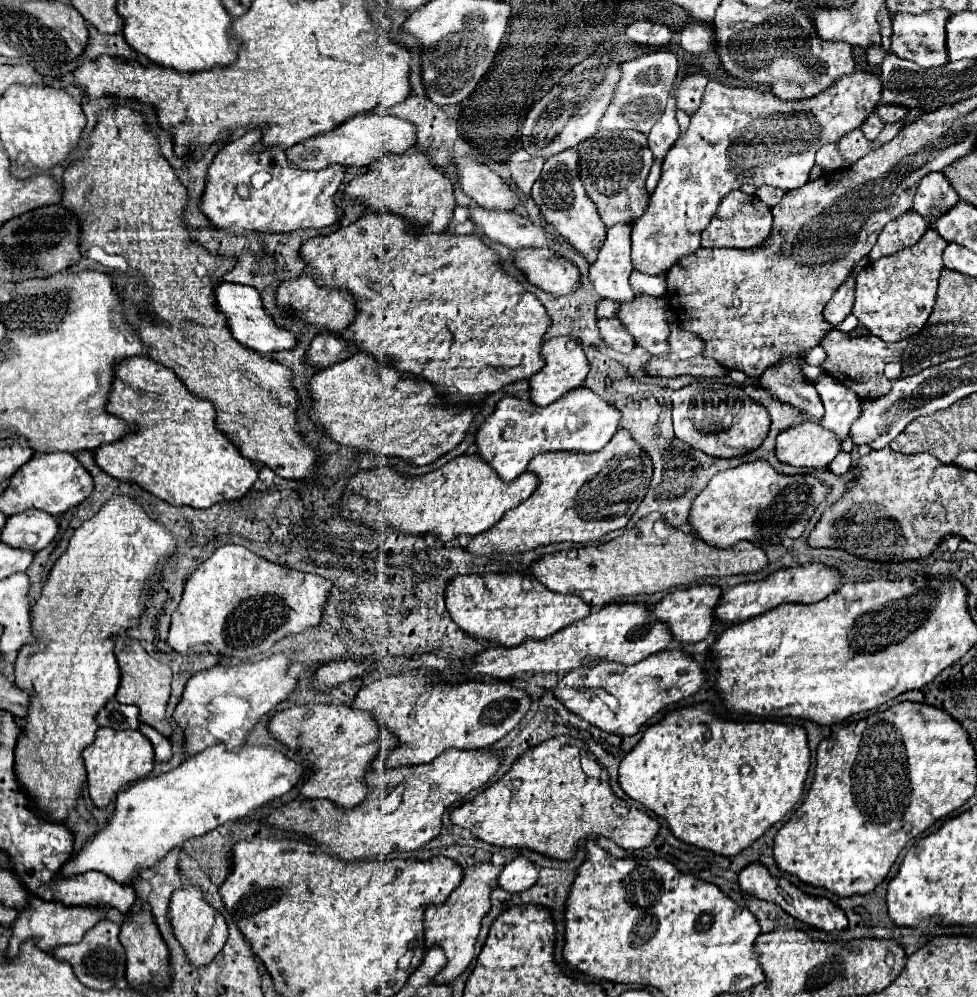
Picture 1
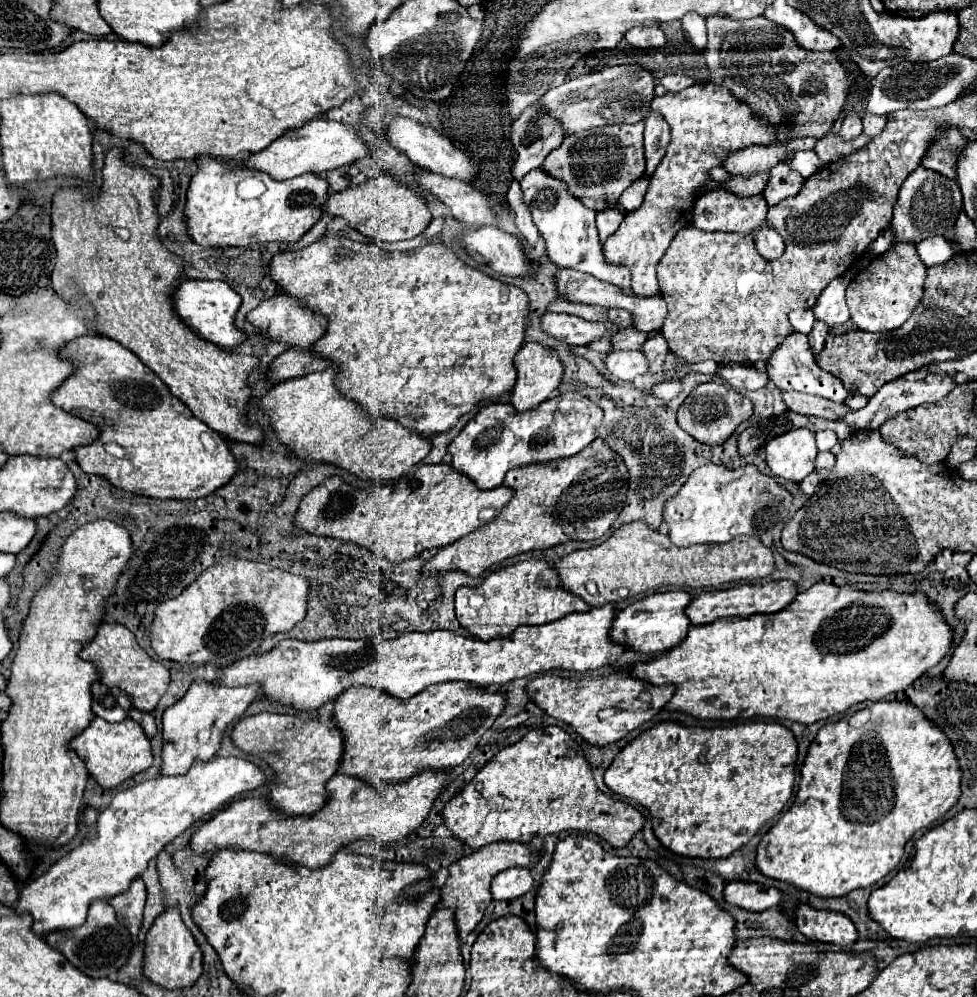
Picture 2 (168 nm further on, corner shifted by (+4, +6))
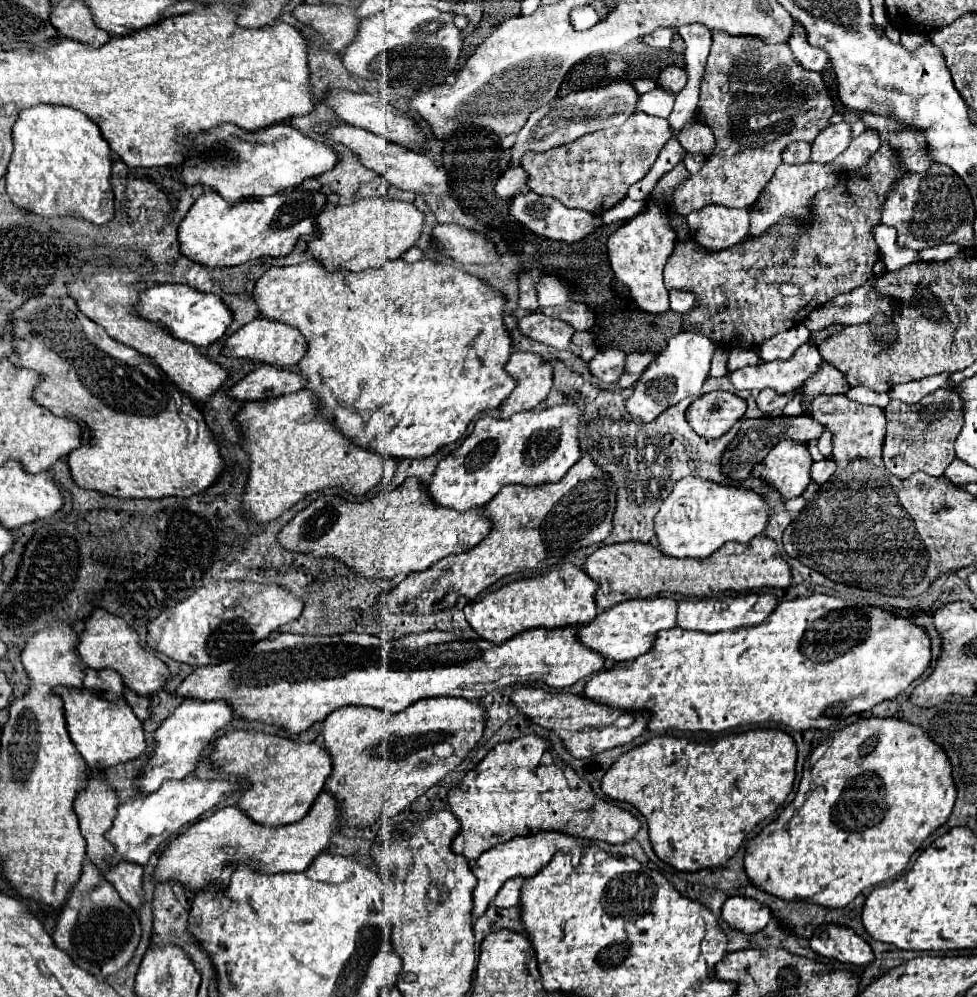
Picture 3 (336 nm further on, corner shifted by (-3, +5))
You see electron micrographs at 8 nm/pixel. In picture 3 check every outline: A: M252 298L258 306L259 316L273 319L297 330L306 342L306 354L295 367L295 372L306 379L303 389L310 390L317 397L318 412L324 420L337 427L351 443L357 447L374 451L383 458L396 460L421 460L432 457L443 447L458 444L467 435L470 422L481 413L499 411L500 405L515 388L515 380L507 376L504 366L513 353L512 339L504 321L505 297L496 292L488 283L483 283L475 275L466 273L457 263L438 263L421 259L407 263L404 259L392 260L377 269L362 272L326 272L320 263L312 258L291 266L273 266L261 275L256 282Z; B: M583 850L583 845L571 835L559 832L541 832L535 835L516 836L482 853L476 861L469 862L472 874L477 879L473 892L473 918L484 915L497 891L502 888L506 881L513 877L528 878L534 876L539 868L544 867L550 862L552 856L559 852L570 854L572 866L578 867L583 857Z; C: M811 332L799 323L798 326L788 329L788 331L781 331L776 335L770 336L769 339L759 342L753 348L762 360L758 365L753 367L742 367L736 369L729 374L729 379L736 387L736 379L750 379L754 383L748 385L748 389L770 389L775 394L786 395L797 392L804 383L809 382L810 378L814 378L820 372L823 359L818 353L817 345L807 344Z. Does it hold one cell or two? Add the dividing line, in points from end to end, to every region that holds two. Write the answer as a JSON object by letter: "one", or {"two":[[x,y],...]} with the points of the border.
{"A":"one","B":"one","C":{"two":[[806,344],[803,343],[791,355],[785,358],[762,361]]}}

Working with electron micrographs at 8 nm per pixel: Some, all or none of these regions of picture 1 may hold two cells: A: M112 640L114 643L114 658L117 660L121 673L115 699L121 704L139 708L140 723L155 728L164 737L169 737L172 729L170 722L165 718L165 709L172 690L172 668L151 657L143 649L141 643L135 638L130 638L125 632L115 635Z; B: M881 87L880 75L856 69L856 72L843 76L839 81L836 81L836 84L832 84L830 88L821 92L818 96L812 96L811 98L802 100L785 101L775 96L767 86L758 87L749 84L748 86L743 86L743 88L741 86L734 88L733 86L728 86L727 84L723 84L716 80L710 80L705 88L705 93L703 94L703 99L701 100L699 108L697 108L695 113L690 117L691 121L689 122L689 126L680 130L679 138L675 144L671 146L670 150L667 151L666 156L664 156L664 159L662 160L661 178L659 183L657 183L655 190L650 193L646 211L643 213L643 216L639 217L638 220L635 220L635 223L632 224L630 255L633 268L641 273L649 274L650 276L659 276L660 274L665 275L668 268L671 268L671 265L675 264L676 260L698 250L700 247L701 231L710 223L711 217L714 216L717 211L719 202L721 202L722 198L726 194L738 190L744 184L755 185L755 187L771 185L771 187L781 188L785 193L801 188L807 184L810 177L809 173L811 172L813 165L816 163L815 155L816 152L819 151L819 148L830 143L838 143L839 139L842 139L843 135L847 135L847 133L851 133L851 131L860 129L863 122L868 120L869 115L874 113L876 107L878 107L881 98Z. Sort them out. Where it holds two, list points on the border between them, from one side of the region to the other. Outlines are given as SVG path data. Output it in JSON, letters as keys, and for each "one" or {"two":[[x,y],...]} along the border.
{"A":"one","B":"one"}

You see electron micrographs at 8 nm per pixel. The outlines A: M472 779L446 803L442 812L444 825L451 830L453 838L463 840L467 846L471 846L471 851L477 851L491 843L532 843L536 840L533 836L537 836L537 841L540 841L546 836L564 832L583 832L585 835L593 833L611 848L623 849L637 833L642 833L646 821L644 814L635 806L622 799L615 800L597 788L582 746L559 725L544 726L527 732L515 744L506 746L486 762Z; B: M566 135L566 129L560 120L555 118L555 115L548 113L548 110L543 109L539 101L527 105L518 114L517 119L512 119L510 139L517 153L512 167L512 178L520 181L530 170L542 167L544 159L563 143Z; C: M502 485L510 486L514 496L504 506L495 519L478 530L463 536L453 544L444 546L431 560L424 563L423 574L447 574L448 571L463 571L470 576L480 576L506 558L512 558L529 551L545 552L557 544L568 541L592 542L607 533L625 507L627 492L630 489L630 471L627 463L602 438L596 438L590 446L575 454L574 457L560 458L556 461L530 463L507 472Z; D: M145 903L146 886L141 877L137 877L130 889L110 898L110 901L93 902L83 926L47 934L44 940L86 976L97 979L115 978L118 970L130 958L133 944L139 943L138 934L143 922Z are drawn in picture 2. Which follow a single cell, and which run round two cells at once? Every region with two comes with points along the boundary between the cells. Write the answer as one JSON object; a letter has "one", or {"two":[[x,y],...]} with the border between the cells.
{"A":"one","B":"one","C":"one","D":{"two":[[109,901],[108,903],[114,910],[116,919],[125,928],[133,943]]}}

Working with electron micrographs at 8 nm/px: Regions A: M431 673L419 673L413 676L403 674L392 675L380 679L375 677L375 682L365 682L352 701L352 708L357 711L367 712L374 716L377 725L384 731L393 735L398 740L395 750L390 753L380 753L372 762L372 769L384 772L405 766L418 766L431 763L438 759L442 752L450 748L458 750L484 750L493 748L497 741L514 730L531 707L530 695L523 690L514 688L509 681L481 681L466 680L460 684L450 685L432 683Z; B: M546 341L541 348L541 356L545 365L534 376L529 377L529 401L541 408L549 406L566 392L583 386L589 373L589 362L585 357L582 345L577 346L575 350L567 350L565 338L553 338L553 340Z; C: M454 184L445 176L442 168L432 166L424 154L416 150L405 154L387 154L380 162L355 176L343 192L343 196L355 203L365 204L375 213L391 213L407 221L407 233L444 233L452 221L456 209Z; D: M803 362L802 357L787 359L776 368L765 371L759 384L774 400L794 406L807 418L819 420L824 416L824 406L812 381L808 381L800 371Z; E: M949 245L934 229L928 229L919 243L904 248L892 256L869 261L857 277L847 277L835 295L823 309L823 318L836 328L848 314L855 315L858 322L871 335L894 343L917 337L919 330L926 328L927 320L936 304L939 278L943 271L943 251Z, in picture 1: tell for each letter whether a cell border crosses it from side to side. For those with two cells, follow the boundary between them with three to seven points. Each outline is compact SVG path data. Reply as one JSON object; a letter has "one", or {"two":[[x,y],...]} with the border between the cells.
{"A":"one","B":"one","C":"one","D":"one","E":{"two":[[855,278],[854,295],[850,309],[852,312]]}}

